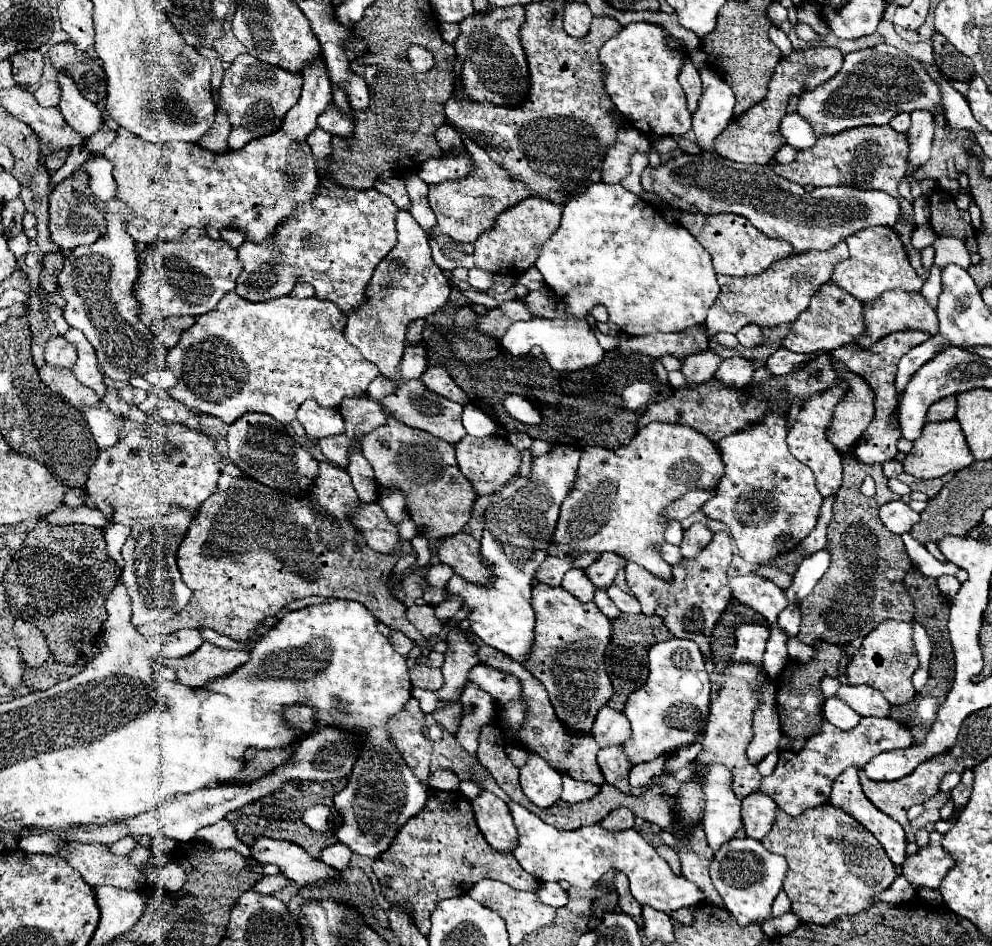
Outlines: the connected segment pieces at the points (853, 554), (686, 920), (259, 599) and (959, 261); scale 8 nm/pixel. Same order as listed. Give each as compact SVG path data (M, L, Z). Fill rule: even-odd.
M851 453L843 455L843 485L837 493L827 535L831 543L831 565L801 603L801 629L797 637L803 643L813 645L815 639L825 639L833 645L847 645L871 633L885 619L913 621L913 601L903 585L903 577L913 563L903 539L891 533L879 519L879 507L895 499L901 497L887 487L881 465L865 465ZM867 475L875 479L875 497L861 493Z
M697 905L681 907L681 909L677 909L677 911L671 911L671 919L677 921L677 923L681 923L681 925L693 925L695 911L697 911Z
M319 461L319 473L303 497L293 497L289 493L267 487L247 475L237 477L237 465L227 463L219 477L219 489L195 515L185 539L177 551L177 565L185 585L193 591L187 607L179 611L171 621L165 623L165 633L173 633L183 627L207 627L233 641L249 641L251 631L267 617L277 615L285 605L295 599L305 599L311 595L319 597L339 597L365 603L367 609L381 619L387 627L399 629L413 643L423 645L425 639L415 631L415 627L405 617L405 605L395 599L387 587L385 577L393 565L403 557L413 553L409 541L399 541L399 551L383 555L369 549L363 543L363 551L355 551L355 535L359 531L353 523L347 523L347 511L355 509L357 493L351 485L351 477L345 469L339 469L327 461Z
M937 237L933 243L933 249L935 249L933 265L939 269L945 269L951 263L955 263L963 269L969 269L969 265L971 265L967 247L955 237Z

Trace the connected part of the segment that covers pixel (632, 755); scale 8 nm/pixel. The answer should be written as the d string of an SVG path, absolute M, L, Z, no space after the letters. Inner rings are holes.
M669 639L649 649L649 677L625 703L623 715L631 723L631 737L621 745L631 765L673 755L693 743L711 709L711 681L703 653L691 639Z

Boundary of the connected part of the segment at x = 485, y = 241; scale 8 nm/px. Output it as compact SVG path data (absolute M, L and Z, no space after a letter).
M523 199L521 203L505 209L493 223L491 229L483 231L475 247L475 267L497 273L497 275L521 275L535 265L545 241L559 229L561 207L545 199Z

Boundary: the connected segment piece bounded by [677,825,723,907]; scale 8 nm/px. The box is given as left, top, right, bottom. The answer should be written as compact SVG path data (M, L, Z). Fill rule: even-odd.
M699 825L697 829L693 829L689 839L679 843L677 851L679 851L681 863L683 863L683 875L703 891L705 901L723 907L723 899L715 891L715 887L711 883L711 877L709 877L709 865L711 865L711 859L713 859L713 851L707 847L703 827Z

